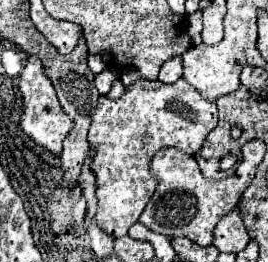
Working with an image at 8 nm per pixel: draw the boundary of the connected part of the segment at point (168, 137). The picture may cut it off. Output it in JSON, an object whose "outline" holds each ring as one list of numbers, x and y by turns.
{"outline":[[139,78,119,100,101,96,89,128,89,144,95,148,93,172,97,174,99,198,95,222,101,230,113,234,115,238,125,236,139,220,145,204,157,188,157,178,149,170,155,152,161,148,177,148,185,154,195,154,215,124,215,104,205,102,205,98,201,98,201,94,197,94,185,78,175,84]]}

